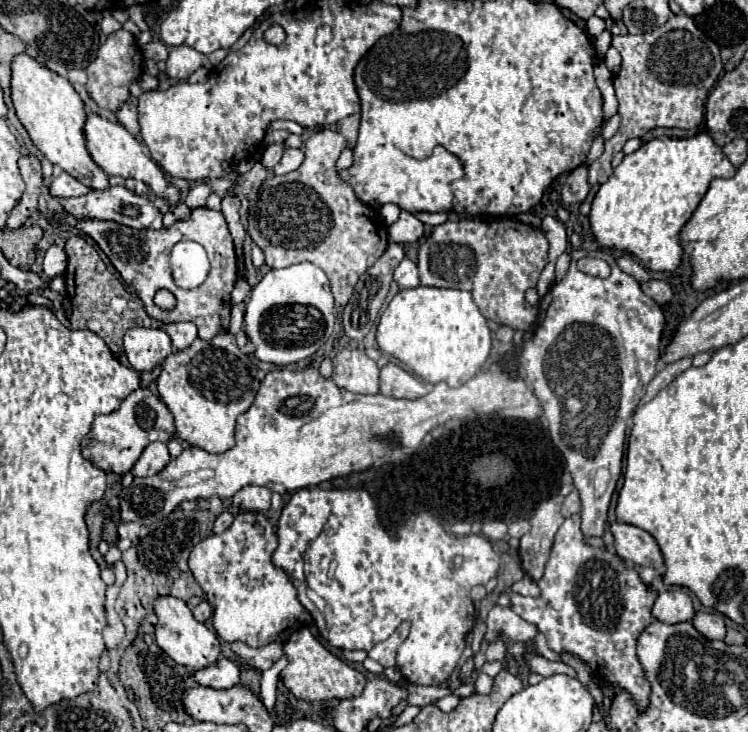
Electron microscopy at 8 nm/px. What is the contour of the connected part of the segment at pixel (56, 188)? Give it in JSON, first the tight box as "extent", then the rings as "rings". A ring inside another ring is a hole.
{"extent":[50,173,90,199],"rings":[[[60,173],[52,179],[50,183],[50,195],[52,197],[62,197],[62,199],[68,199],[68,197],[82,197],[90,191],[90,187],[82,185],[78,179],[74,179],[72,175],[68,173]]]}

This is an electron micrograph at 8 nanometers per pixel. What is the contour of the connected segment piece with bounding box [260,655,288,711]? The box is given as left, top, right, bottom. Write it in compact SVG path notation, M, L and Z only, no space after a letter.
M282 655L280 661L276 661L276 665L272 665L272 669L262 673L262 681L260 681L260 699L266 705L268 711L272 711L274 703L276 703L276 683L278 683L278 675L280 671L286 667L286 657Z

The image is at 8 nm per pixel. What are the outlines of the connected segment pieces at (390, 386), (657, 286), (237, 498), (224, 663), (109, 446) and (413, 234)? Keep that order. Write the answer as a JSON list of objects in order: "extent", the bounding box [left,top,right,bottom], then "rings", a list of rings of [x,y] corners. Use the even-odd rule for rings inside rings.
[{"extent":[380,363,428,399],"rings":[[[388,363],[380,369],[380,393],[396,399],[416,399],[428,393],[428,387],[416,375]]]},{"extent":[642,279,672,303],"rings":[[[650,279],[642,283],[644,293],[648,293],[648,297],[652,297],[656,303],[668,303],[672,299],[672,287],[666,281],[660,279]]]},{"extent":[232,485,272,513],"rings":[[[248,485],[232,497],[232,505],[234,505],[234,509],[264,513],[270,509],[270,497],[272,497],[270,489],[258,487],[258,485]]]},{"extent":[192,657,240,689],"rings":[[[220,657],[220,661],[216,661],[216,665],[210,665],[208,669],[194,671],[192,679],[204,687],[230,689],[240,683],[240,667],[234,661]]]},{"extent":[82,389,174,475],"rings":[[[136,389],[122,401],[118,411],[112,411],[110,415],[98,415],[94,419],[90,433],[84,437],[82,443],[82,457],[106,473],[124,475],[134,467],[148,443],[168,441],[172,431],[174,417],[164,401],[156,397],[150,389]]]},{"extent":[388,211,424,243],"rings":[[[402,211],[400,219],[388,227],[388,235],[394,243],[412,243],[424,235],[424,223],[420,223],[412,213]]]}]

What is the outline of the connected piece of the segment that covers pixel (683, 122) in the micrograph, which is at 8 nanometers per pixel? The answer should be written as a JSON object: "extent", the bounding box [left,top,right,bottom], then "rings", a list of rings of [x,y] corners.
{"extent":[588,15,722,185],"rings":[[[672,15],[666,25],[652,33],[618,35],[612,39],[612,45],[622,55],[622,67],[614,75],[620,127],[614,137],[604,143],[604,153],[588,167],[590,185],[600,185],[610,177],[610,161],[622,151],[628,139],[642,137],[656,127],[696,129],[704,117],[708,91],[718,79],[716,71],[722,71],[718,45],[704,37],[688,15]]]}

